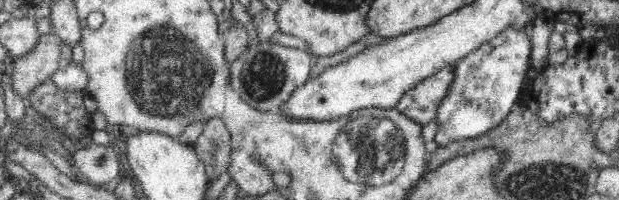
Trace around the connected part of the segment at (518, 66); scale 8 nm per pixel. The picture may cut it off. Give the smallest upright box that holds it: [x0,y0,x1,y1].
[435,26,532,147]

